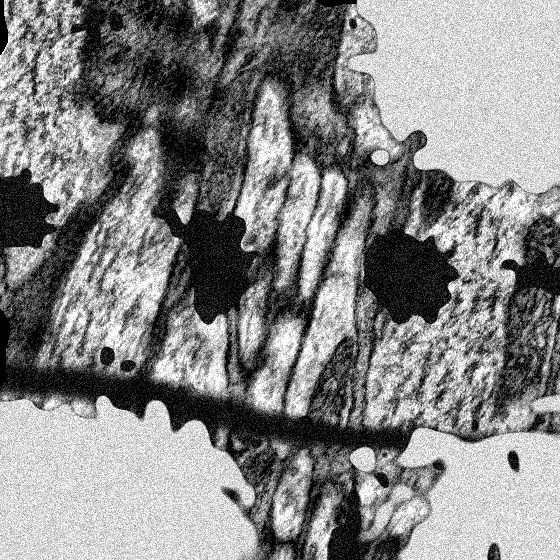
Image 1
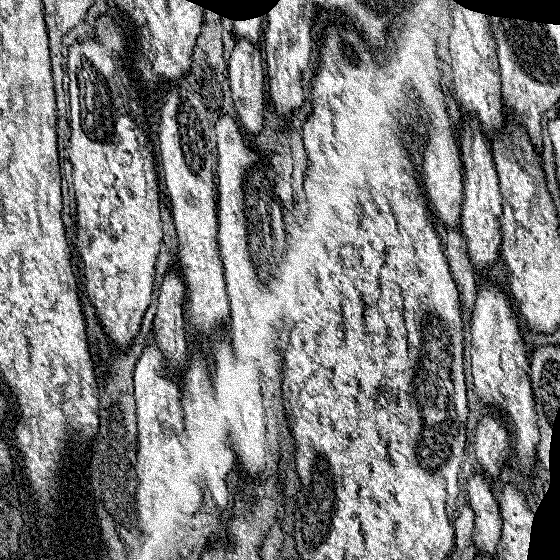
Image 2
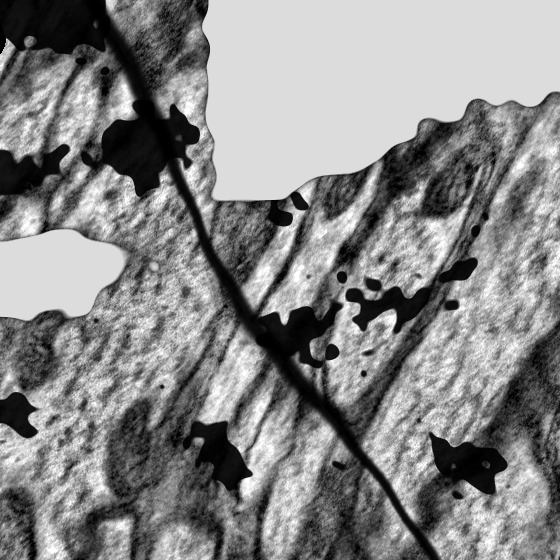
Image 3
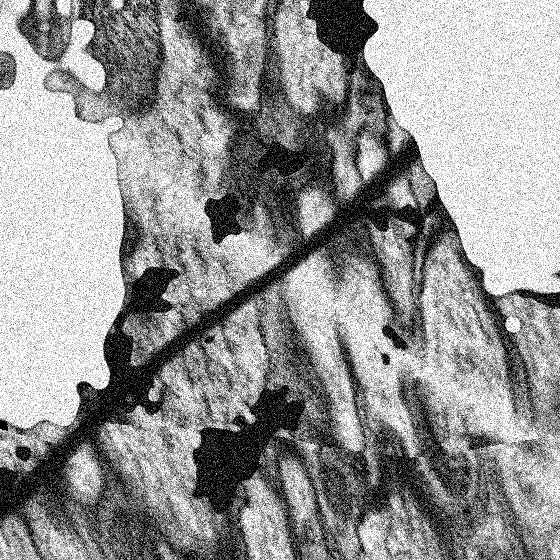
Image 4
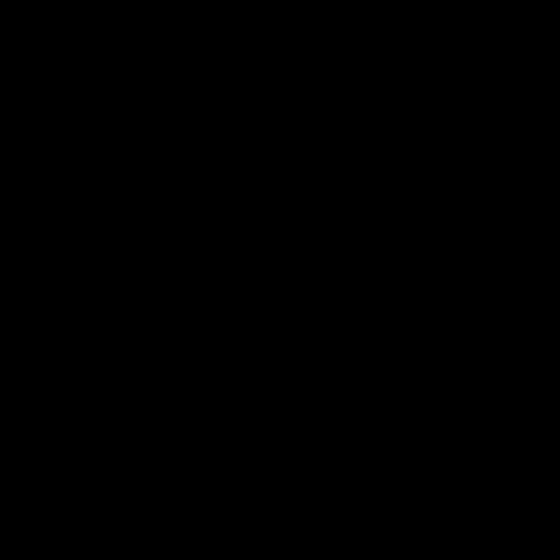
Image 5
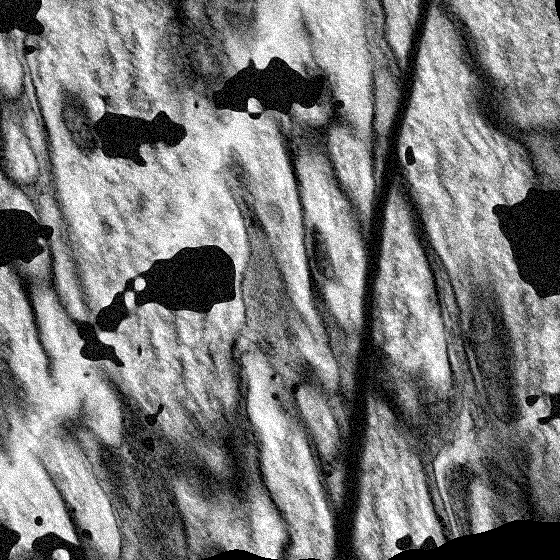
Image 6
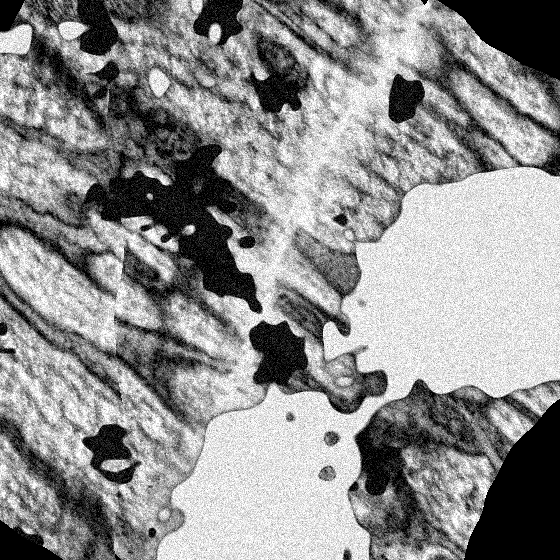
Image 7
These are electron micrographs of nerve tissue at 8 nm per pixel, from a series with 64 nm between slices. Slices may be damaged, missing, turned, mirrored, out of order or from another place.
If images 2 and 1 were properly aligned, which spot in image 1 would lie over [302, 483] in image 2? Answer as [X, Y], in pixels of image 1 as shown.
[416, 181]

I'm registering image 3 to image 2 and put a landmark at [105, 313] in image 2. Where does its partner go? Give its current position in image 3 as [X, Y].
[362, 381]

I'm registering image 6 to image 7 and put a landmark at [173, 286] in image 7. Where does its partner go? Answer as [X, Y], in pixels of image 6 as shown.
[324, 123]

